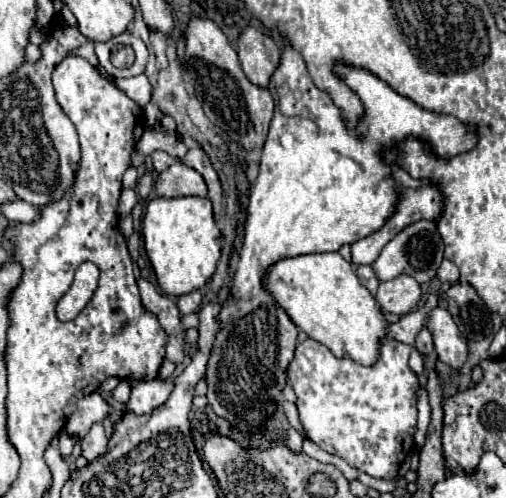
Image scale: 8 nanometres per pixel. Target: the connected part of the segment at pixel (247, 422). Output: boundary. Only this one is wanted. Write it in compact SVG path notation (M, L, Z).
M284 45L280 65L269 83L269 91L272 95L276 95L274 119L270 123L268 139L262 149L258 179L250 191L250 201L244 221L244 243L238 253L238 265L230 285L230 297L222 303L222 309L216 315L220 329L224 329L224 325L228 323L228 339L226 343L218 345L218 349L212 349L204 373L204 381L208 383L206 397L212 411L248 437L266 431L266 421L274 417L282 389L286 387L286 371L294 357L296 337L298 337L294 321L276 303L274 295L266 289L264 281L268 267L288 257L340 251L342 245L368 237L370 233L378 231L384 225L386 217L390 217L398 201L398 187L390 177L392 169L386 167L380 159L382 145L388 147L396 141L402 141L408 133L424 139L432 147L432 151L438 153L440 157L454 157L476 145L476 135L472 127L462 125L454 117L438 115L418 107L410 99L398 95L392 87L388 87L370 71L338 63L334 73L342 77L344 83L364 103L366 111L356 131L346 131L340 109L332 103L328 93L320 91L312 83L302 55L296 53L290 45Z

